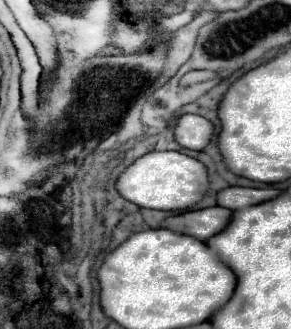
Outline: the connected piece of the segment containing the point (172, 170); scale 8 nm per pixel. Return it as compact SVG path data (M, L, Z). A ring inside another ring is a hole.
M152 151L136 159L116 183L120 195L138 207L160 211L186 211L202 201L210 189L208 169L198 159L192 159L178 151Z

